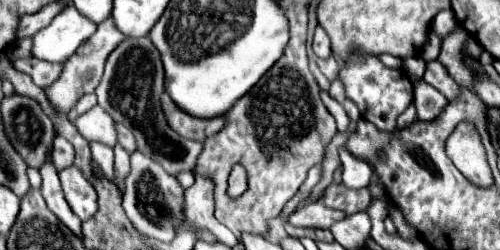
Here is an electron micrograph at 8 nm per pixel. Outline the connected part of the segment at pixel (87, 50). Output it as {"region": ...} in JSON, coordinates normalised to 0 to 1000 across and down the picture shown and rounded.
{"region":[[[224,72],[208,80],[204,96],[196,96],[192,128],[176,152],[176,168],[168,168],[168,176],[160,184],[160,200],[152,200],[152,208],[128,248],[128,280],[124,280],[120,312],[116,312],[100,352],[92,352],[92,376],[96,376],[100,408],[104,408],[116,440],[136,448],[136,440],[152,416],[152,400],[156,400],[160,384],[188,368],[192,344],[196,344],[196,328],[200,328],[200,312],[204,312],[208,248],[212,248],[216,216],[220,216],[220,208],[228,200],[228,184],[236,184],[240,160],[248,160],[248,152],[252,152],[252,144],[240,136],[240,120],[232,120],[232,96],[224,88]]]}

